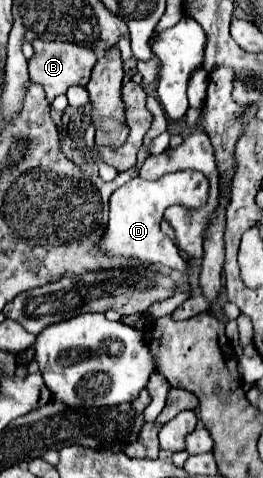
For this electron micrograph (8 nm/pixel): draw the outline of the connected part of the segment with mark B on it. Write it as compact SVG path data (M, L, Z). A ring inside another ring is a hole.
M34 40L34 56L28 62L30 68L30 80L40 84L46 90L48 102L52 102L56 96L66 94L70 86L86 86L92 74L92 68L96 64L96 54L90 48L72 44L72 42L50 42L50 40Z

